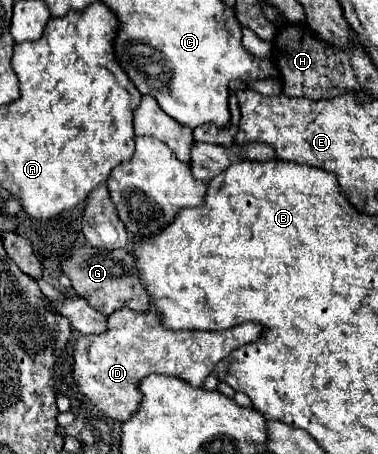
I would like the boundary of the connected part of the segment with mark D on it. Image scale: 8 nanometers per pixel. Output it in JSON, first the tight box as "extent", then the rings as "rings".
{"extent":[73,308,261,422],"rings":[[[127,308],[107,316],[107,328],[101,336],[81,334],[73,346],[73,380],[81,394],[105,416],[125,422],[139,406],[137,384],[147,374],[165,374],[183,378],[191,386],[201,386],[213,366],[231,354],[231,350],[257,340],[261,326],[245,322],[219,332],[201,330],[167,330],[155,312],[133,312]]]}

